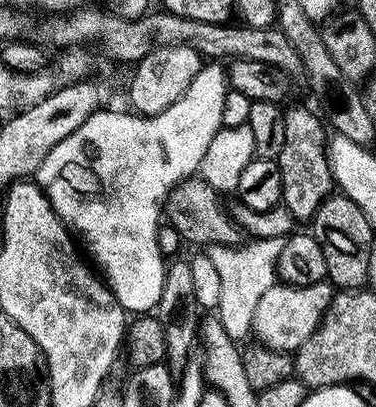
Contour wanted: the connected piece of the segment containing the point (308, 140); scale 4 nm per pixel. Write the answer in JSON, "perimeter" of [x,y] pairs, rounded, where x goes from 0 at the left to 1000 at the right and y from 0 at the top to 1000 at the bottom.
{"perimeter":[[[814,265],[766,270],[755,295],[761,339],[755,373],[745,373],[734,393],[745,413],[745,432],[755,442],[753,504],[777,523],[785,543],[824,545],[894,467],[870,369],[870,312]]]}

